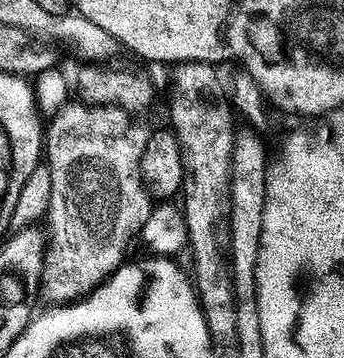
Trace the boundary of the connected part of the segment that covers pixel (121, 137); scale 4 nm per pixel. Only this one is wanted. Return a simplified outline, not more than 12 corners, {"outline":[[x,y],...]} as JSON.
{"outline":[[70,101],[51,174],[40,297],[73,304],[151,222],[150,131]]}

